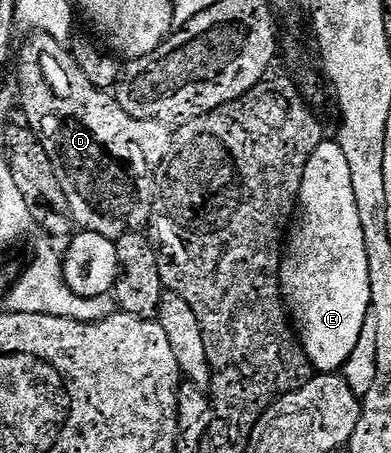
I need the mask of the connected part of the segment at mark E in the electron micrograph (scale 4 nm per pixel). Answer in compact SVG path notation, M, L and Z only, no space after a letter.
M324 142L317 146L317 150L313 150L305 166L297 208L297 223L286 237L283 262L279 266L279 287L283 289L283 303L297 329L299 342L312 369L319 374L335 374L353 354L362 328L371 316L365 230L361 226L361 214L357 214L357 198L353 194L353 178L349 178L349 162L338 143Z

